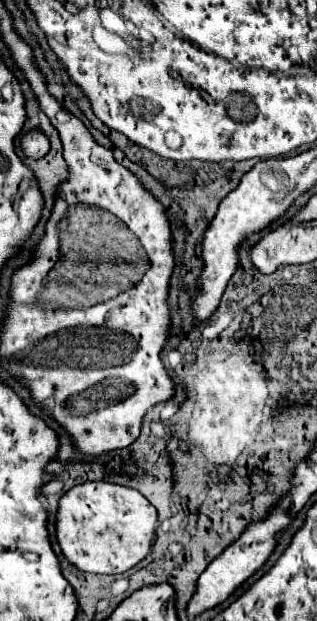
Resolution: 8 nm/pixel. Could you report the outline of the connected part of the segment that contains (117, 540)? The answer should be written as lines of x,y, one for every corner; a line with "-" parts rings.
90,481
74,485
62,495
56,511
56,539
62,555
80,571
124,573
146,557
154,541
156,519
156,509
136,489

